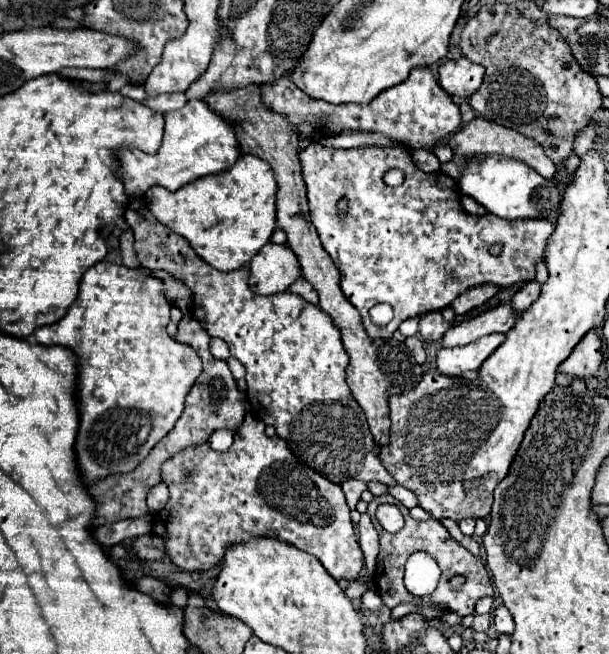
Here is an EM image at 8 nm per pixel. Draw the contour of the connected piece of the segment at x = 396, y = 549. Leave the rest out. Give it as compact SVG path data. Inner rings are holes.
M392 495L374 497L368 503L368 515L370 515L370 519L372 519L372 523L374 523L376 531L378 531L378 537L380 537L380 553L378 553L376 573L374 573L374 585L376 585L376 591L378 591L378 595L382 597L382 601L384 601L384 605L388 609L392 609L392 607L396 607L400 603L414 603L414 605L422 605L418 609L418 613L424 619L436 619L436 617L440 617L440 611L452 611L452 613L456 613L460 617L468 617L468 615L474 613L474 607L476 607L478 599L482 599L486 595L494 597L494 587L490 583L488 569L482 563L482 559L470 555L468 549L462 549L458 545L458 541L452 539L452 535L446 531L446 527L440 521L436 521L436 519L428 519L428 521L416 521L416 519L412 519L410 513L408 513L408 509L400 501L396 501ZM382 503L392 503L392 505L396 505L402 511L406 523L404 523L404 527L398 533L386 533L380 527L380 523L376 521L374 513L376 513L376 507L382 505ZM416 551L424 551L424 553L432 555L436 559L440 571L442 571L440 583L438 583L436 591L432 595L428 595L428 597L410 595L406 591L406 587L404 587L404 563ZM454 575L462 575L464 577L464 585L460 589L454 589L450 585L450 579Z

